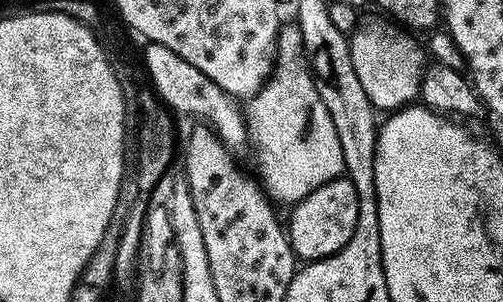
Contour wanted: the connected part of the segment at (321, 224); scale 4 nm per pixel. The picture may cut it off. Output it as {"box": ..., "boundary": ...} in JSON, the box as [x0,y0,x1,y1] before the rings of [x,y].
{"box":[289,176,357,259],"boundary":[[[345,176],[334,178],[294,203],[292,210],[295,211],[291,214],[291,226],[289,222],[289,237],[296,259],[327,258],[345,245],[349,236],[353,236],[357,224],[357,188],[353,188]]]}

